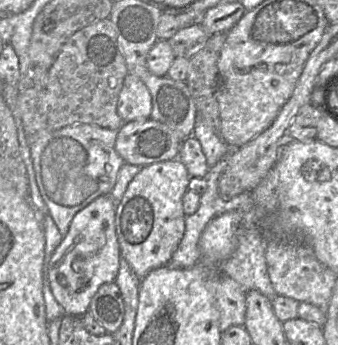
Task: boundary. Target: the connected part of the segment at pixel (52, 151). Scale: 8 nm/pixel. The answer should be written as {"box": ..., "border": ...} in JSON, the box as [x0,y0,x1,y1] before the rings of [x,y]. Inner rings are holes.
{"box":[27,123,125,236],"border":[[[81,123],[29,137],[27,142],[36,183],[48,214],[62,236],[67,234],[78,211],[96,198],[111,193],[120,168],[125,163],[115,149],[117,134],[117,129]]]}

